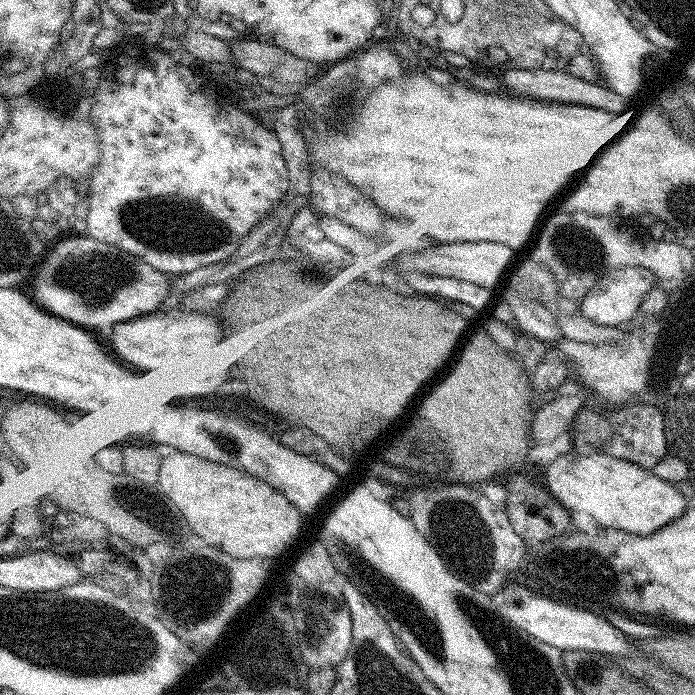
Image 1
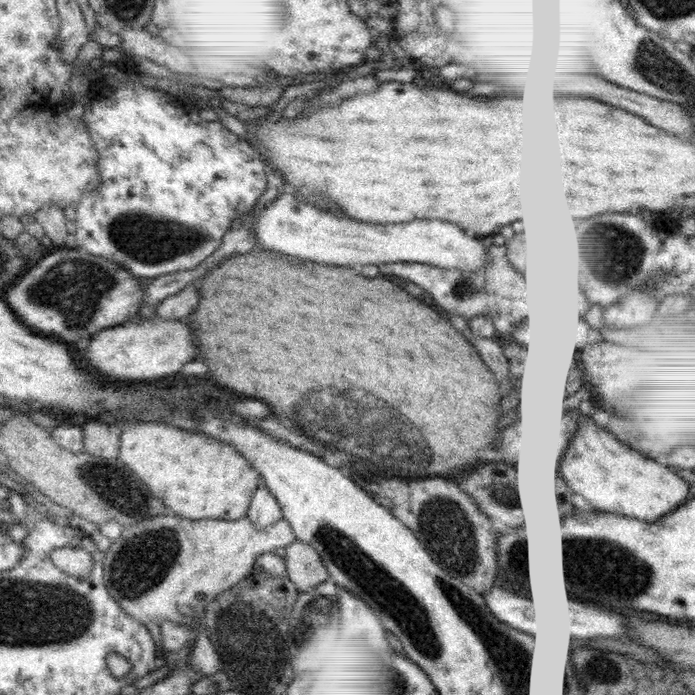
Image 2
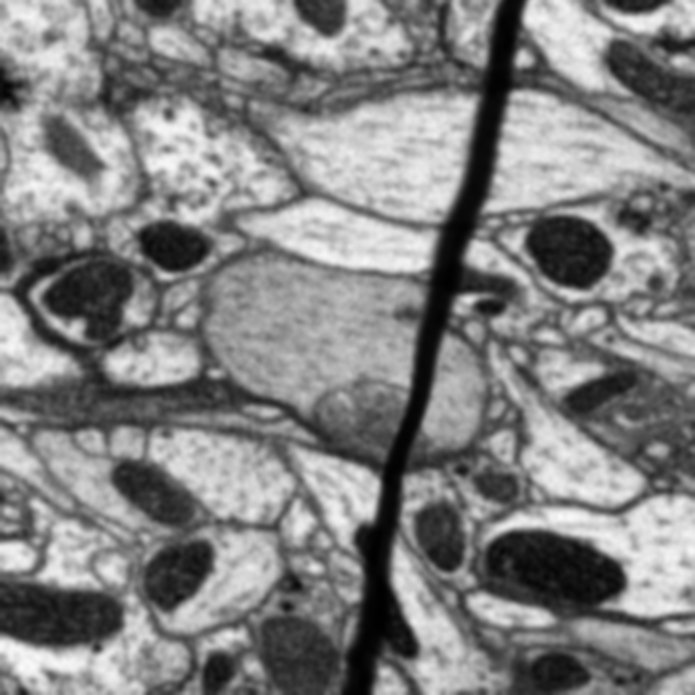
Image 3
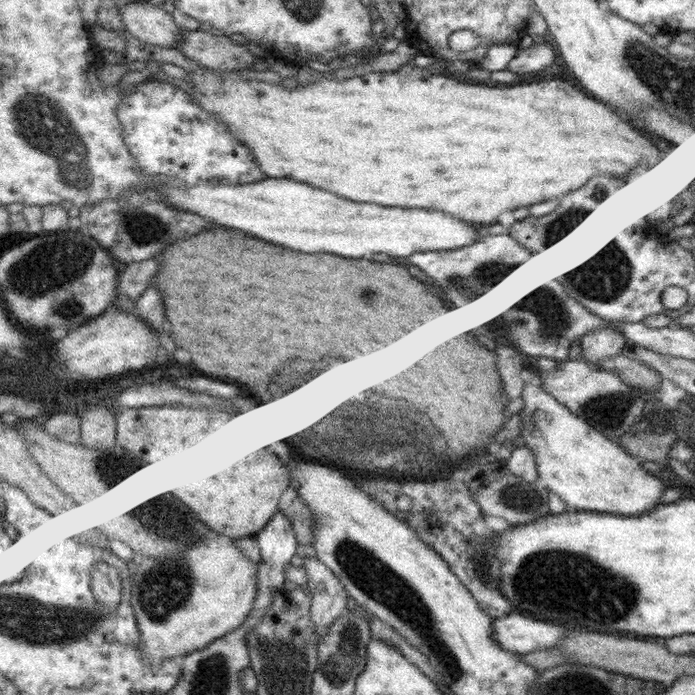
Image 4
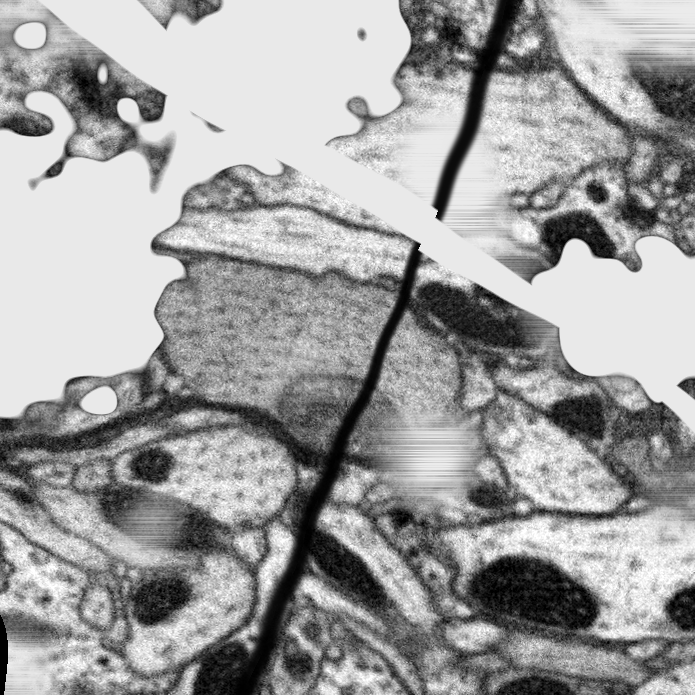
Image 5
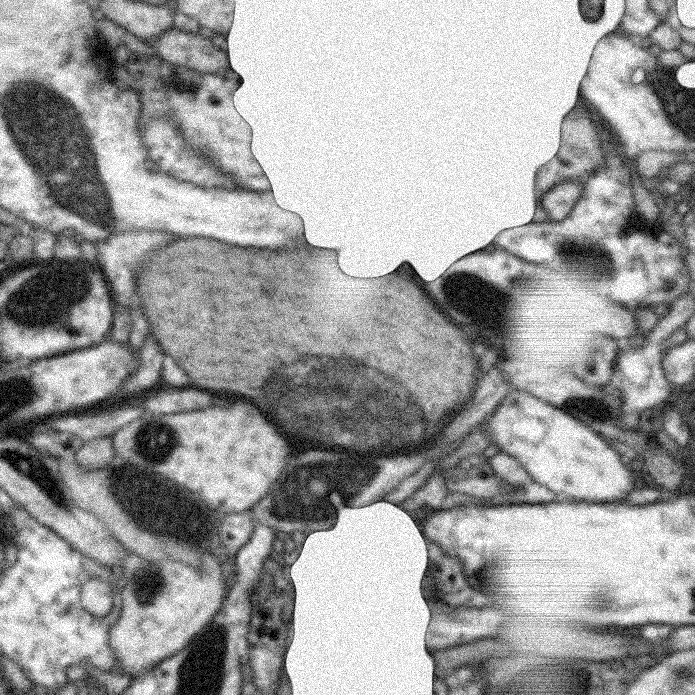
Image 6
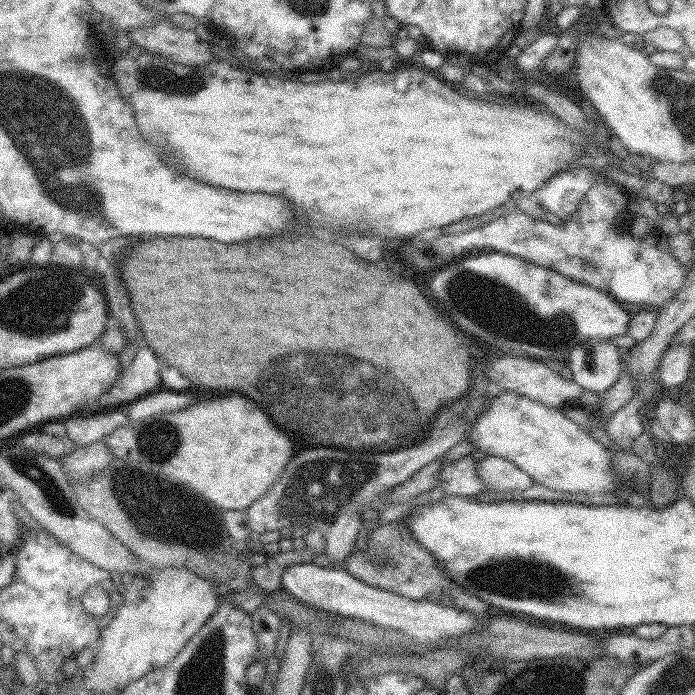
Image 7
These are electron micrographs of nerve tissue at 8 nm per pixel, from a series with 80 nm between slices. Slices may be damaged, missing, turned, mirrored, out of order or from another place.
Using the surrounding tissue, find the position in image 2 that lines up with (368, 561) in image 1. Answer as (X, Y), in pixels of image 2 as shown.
(359, 555)

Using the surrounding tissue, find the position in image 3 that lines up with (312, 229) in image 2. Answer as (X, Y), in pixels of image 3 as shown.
(354, 235)

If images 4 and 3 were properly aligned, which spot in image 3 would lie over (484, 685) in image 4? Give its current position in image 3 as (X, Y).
(440, 662)

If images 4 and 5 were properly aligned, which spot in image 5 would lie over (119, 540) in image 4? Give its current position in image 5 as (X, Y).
(110, 550)

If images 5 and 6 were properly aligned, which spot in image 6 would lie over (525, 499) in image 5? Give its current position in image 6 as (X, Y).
(547, 488)

